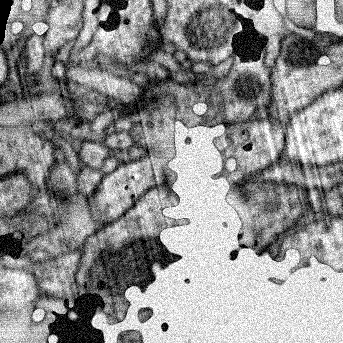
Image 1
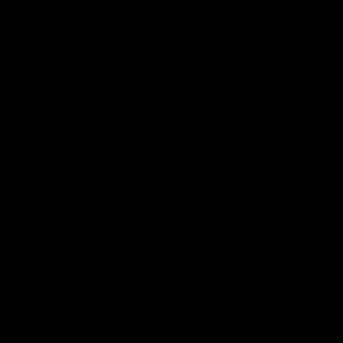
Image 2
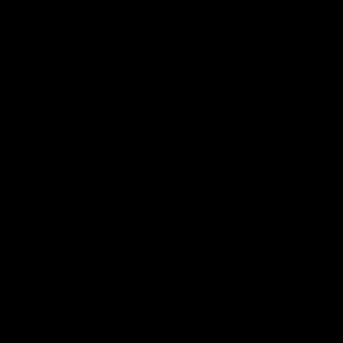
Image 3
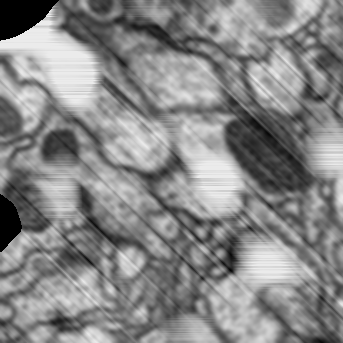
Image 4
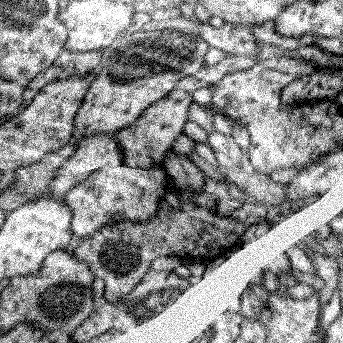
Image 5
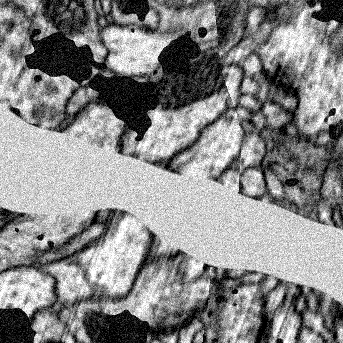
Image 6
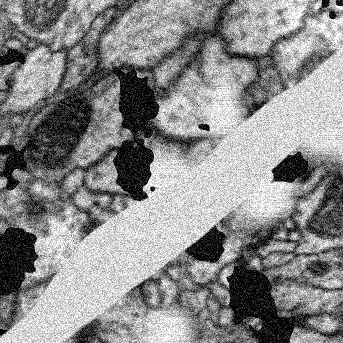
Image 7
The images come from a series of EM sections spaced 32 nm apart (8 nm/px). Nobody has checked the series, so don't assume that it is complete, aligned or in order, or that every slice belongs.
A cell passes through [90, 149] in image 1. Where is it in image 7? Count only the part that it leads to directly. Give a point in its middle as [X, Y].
[169, 292]

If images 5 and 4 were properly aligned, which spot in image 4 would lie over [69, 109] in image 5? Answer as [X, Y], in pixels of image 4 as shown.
[187, 95]

